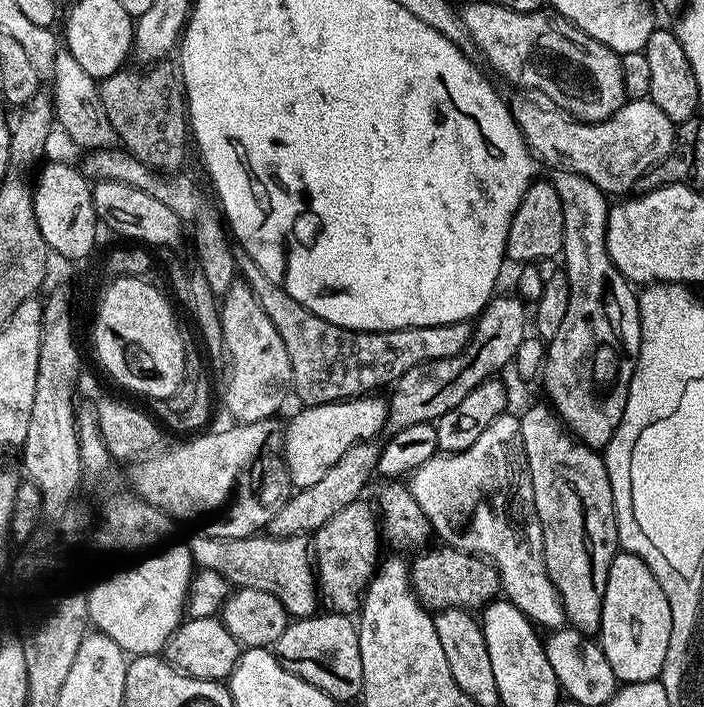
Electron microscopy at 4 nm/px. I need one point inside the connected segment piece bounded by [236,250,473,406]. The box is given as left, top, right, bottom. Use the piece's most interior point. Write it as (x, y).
(329, 363)

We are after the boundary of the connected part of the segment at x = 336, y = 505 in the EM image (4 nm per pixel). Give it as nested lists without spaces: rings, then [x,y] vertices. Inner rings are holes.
[[[364,442],[350,446],[350,450],[346,450],[346,454],[342,454],[334,466],[330,466],[322,482],[314,482],[314,486],[293,491],[288,501],[274,514],[270,525],[271,535],[307,537],[324,525],[335,512],[361,499],[360,491],[367,486],[368,479],[374,476],[378,459],[377,449],[368,447],[372,446]]]

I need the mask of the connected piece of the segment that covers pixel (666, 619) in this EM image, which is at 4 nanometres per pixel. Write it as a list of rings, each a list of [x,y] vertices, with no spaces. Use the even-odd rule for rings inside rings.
[[[617,551],[606,574],[598,633],[600,649],[606,654],[606,662],[610,662],[617,681],[633,684],[657,679],[668,660],[668,647],[674,644],[670,632],[670,605],[650,567],[634,554]]]

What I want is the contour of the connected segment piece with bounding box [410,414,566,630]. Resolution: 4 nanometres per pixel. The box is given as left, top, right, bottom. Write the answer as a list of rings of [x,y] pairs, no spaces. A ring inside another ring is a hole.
[[[508,415],[494,417],[490,426],[478,434],[478,442],[466,450],[431,456],[411,473],[410,491],[418,506],[422,506],[431,531],[435,535],[437,532],[445,545],[471,552],[473,556],[483,556],[493,564],[500,576],[501,593],[511,604],[518,606],[518,610],[522,610],[522,614],[526,614],[533,624],[544,630],[562,628],[566,624],[564,606],[546,570],[542,526],[536,523],[536,507],[532,501],[532,481],[528,479],[528,459],[524,453],[520,417]]]

